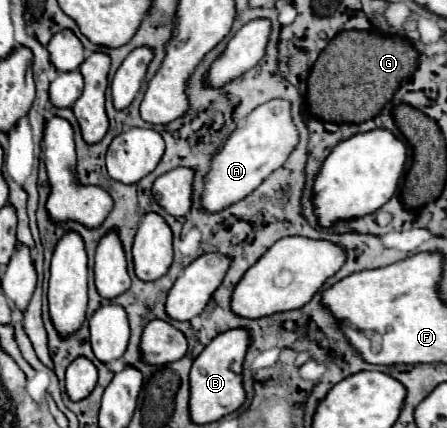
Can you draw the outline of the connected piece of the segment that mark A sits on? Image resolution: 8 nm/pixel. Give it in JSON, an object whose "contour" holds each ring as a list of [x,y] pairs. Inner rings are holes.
{"contour":[[[268,101],[256,107],[246,119],[244,125],[238,125],[222,149],[214,155],[212,167],[204,177],[204,193],[200,207],[206,213],[218,213],[244,197],[248,197],[272,171],[276,171],[298,145],[298,131],[290,117],[288,101]]]}

